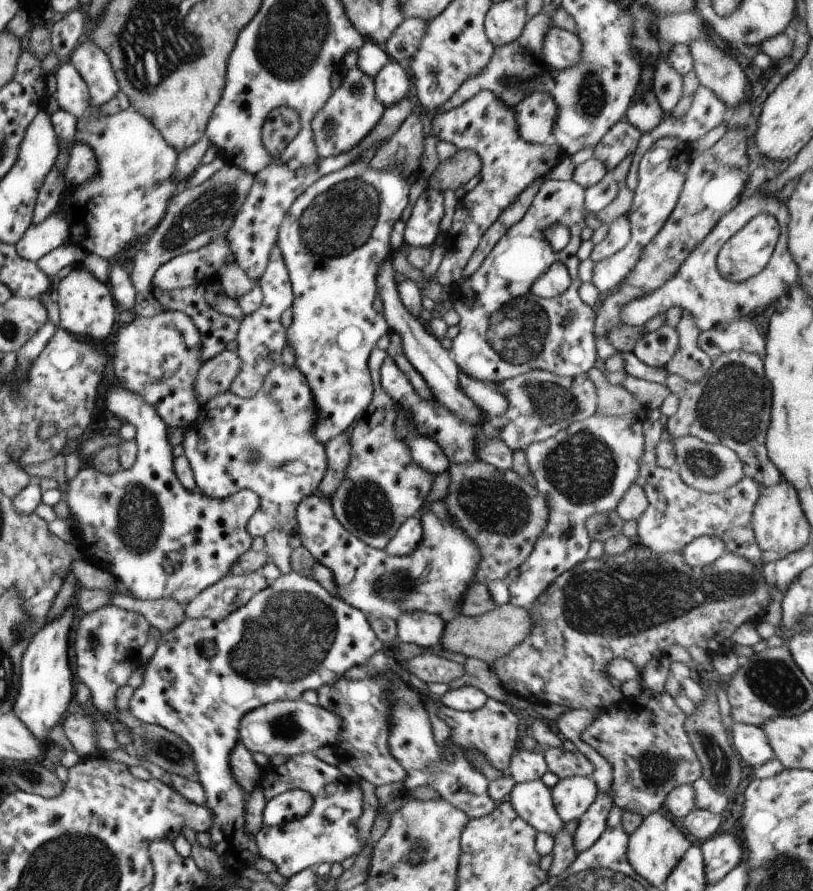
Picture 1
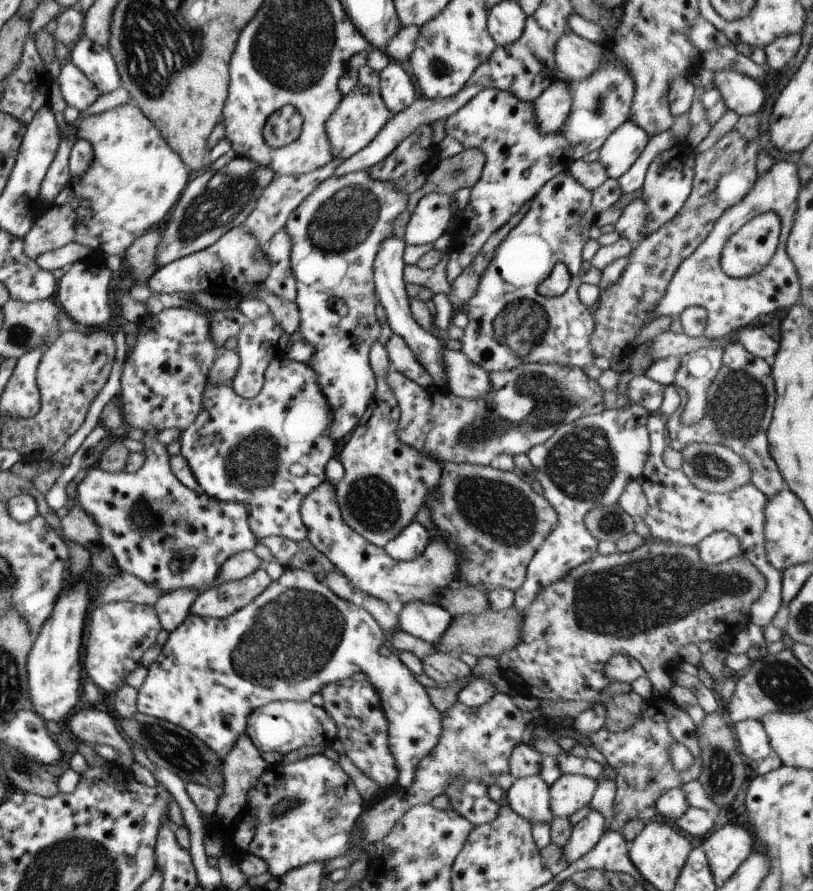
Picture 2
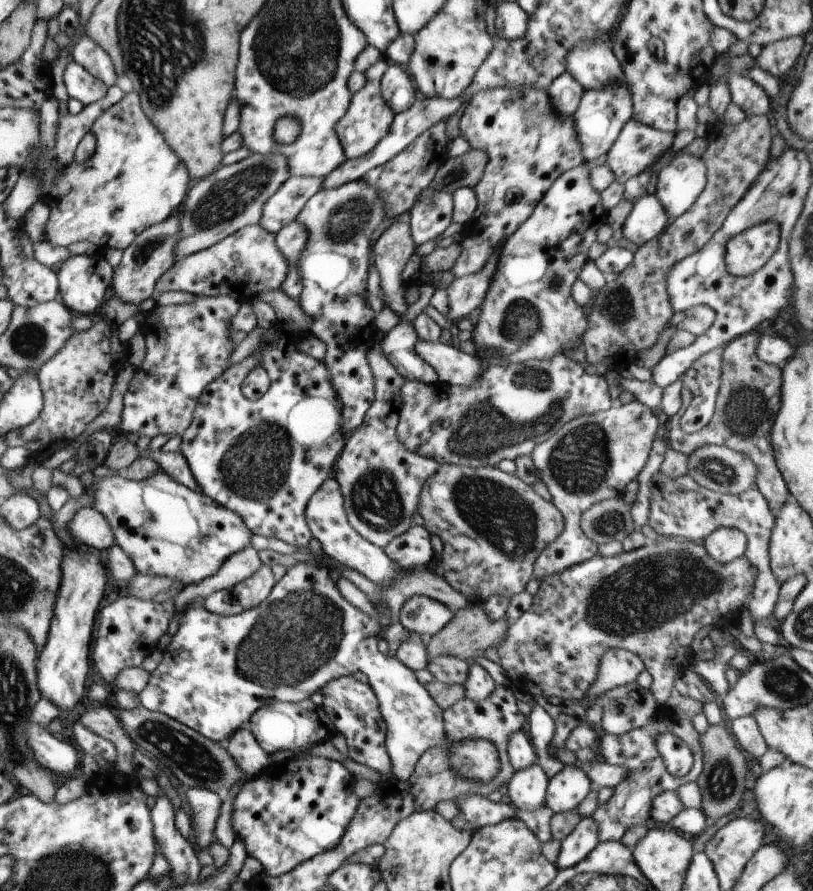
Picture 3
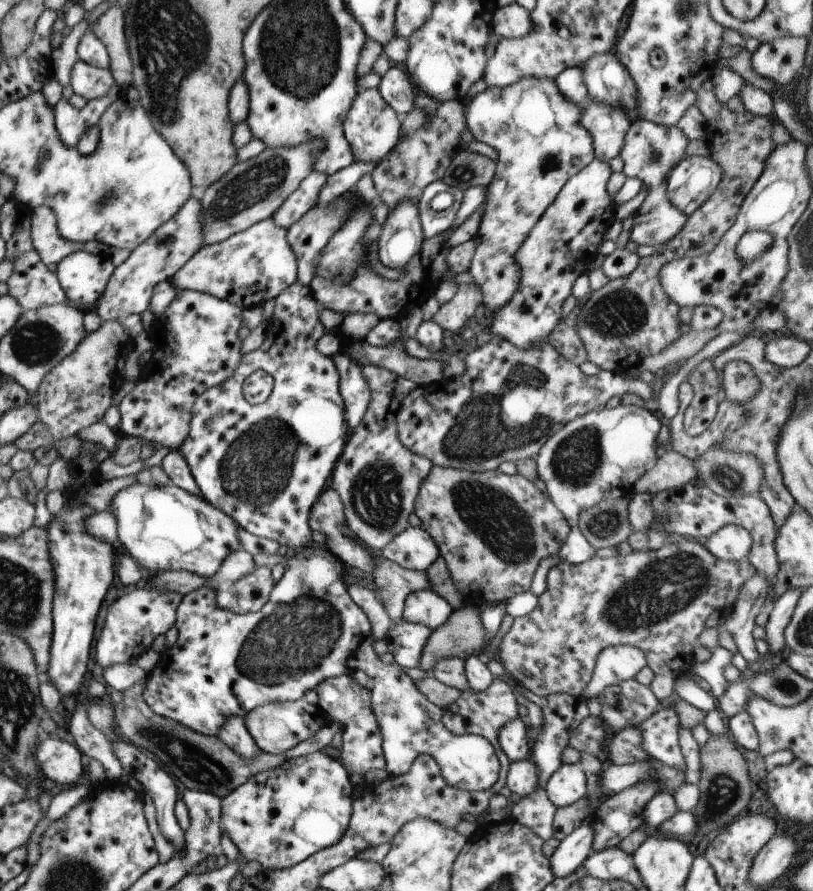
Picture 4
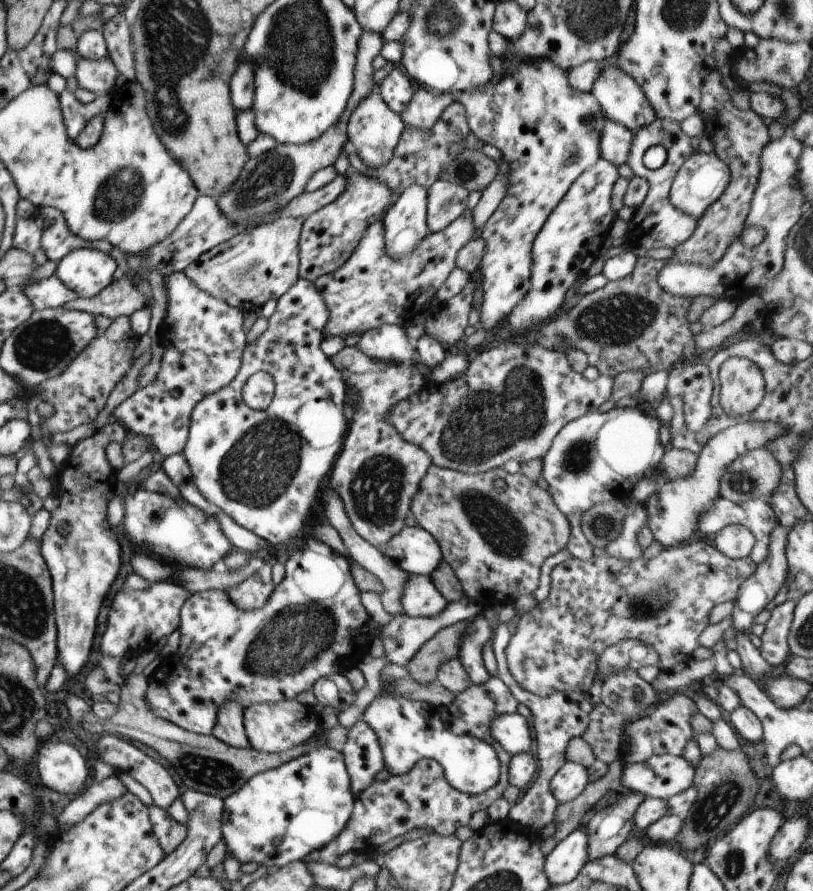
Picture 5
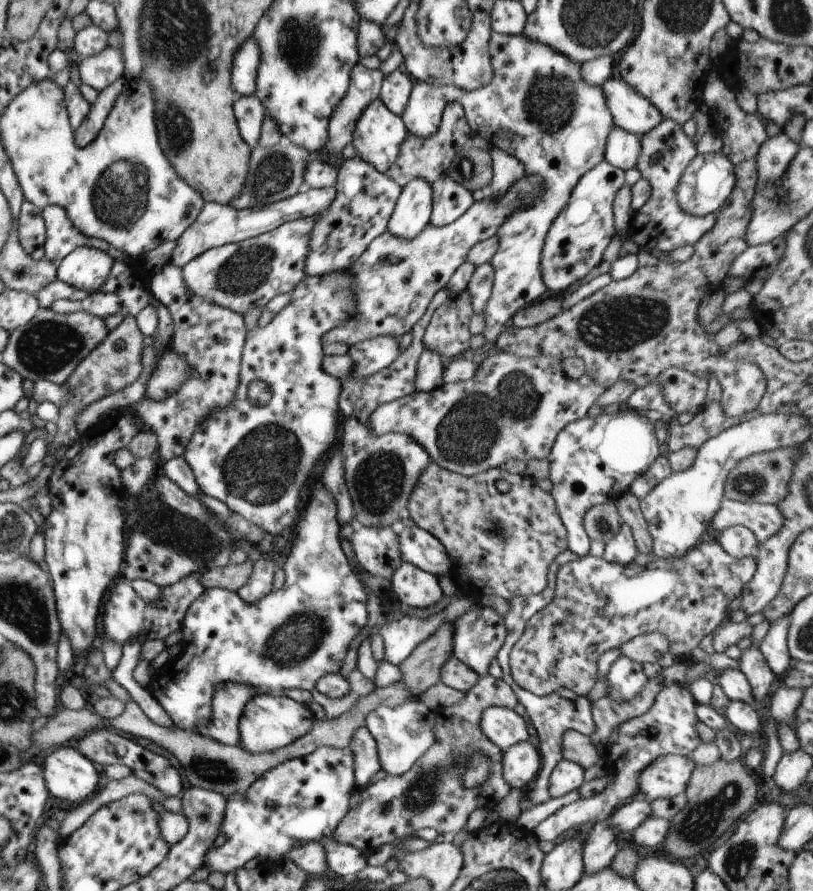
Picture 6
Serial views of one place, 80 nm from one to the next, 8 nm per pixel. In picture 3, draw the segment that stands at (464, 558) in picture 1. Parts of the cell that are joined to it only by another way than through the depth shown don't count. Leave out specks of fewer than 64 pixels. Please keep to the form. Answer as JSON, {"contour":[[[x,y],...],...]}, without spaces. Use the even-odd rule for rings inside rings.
{"contour":[[[333,476],[328,477],[309,498],[304,511],[304,518],[311,537],[317,540],[324,555],[329,559],[359,573],[378,588],[388,586],[401,568],[387,557],[381,548],[376,548],[375,545],[370,544],[353,531],[347,523],[342,500],[338,483]]]}

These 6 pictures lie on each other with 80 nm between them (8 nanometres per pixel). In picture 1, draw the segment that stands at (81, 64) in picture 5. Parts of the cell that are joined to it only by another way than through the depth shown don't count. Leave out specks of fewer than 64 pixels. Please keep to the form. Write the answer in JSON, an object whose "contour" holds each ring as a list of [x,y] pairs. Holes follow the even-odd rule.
{"contour":[[[67,62],[61,64],[54,69],[53,75],[56,78],[54,97],[58,108],[76,119],[85,114],[90,105],[90,96],[85,81],[73,65]]]}

